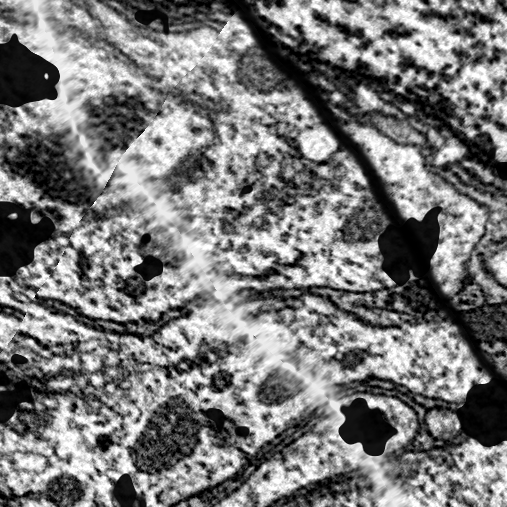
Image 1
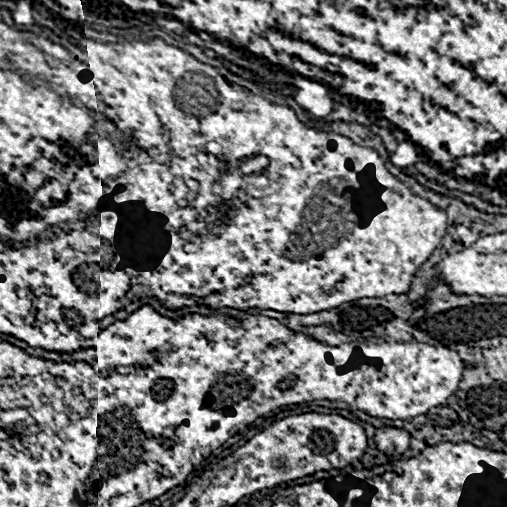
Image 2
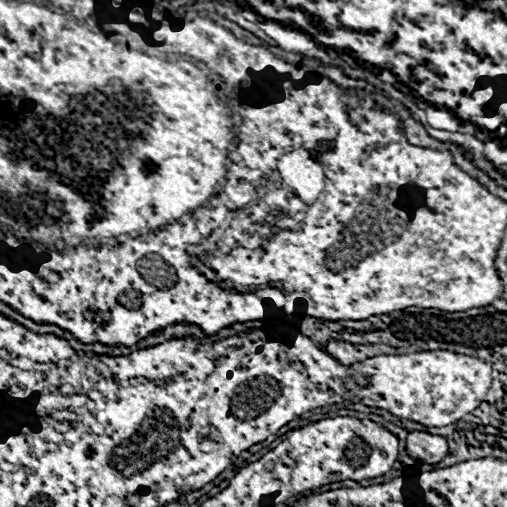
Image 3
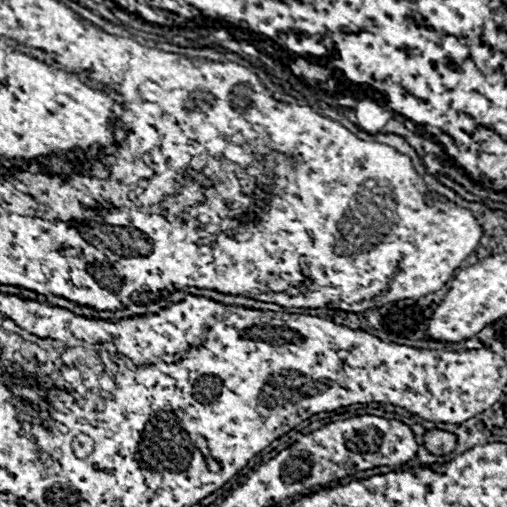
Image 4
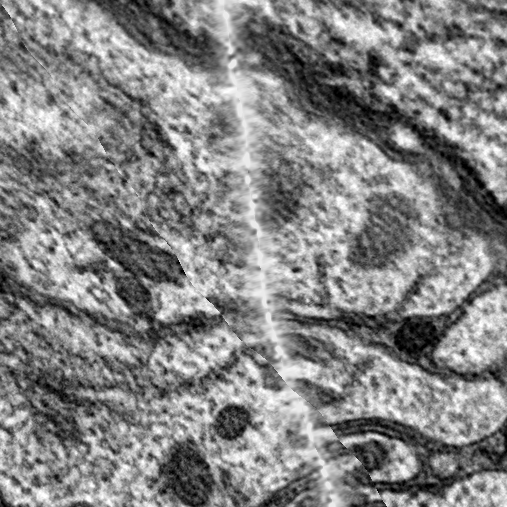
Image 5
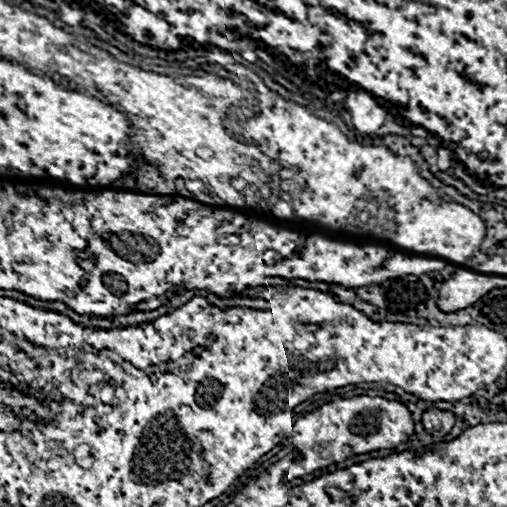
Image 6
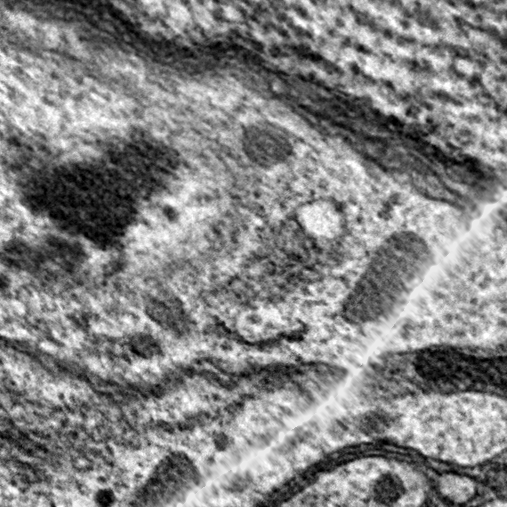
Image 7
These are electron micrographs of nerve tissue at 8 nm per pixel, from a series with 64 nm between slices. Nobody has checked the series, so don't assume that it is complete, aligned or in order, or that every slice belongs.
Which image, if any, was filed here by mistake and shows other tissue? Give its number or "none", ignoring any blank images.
none

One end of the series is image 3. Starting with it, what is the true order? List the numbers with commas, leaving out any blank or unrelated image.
3, 7, 1, 2, 6, 4, 5

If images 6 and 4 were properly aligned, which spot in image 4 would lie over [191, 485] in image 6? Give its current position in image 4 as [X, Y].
[190, 477]

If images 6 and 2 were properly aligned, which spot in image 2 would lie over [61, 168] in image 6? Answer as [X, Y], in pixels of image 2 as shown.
[17, 169]

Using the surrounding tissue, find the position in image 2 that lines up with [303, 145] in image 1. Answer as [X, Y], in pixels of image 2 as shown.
[240, 169]

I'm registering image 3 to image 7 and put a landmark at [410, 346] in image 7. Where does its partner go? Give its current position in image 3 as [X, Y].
[382, 306]

